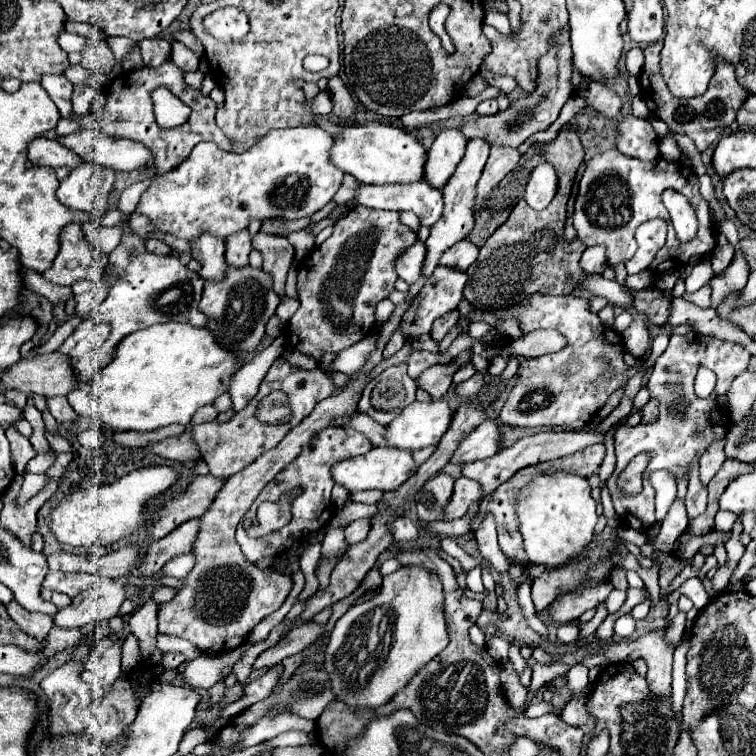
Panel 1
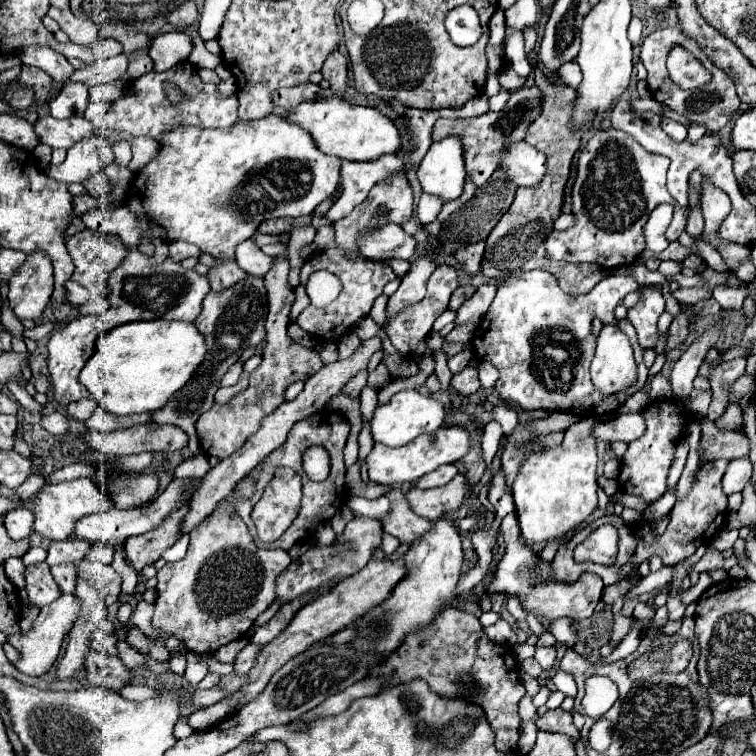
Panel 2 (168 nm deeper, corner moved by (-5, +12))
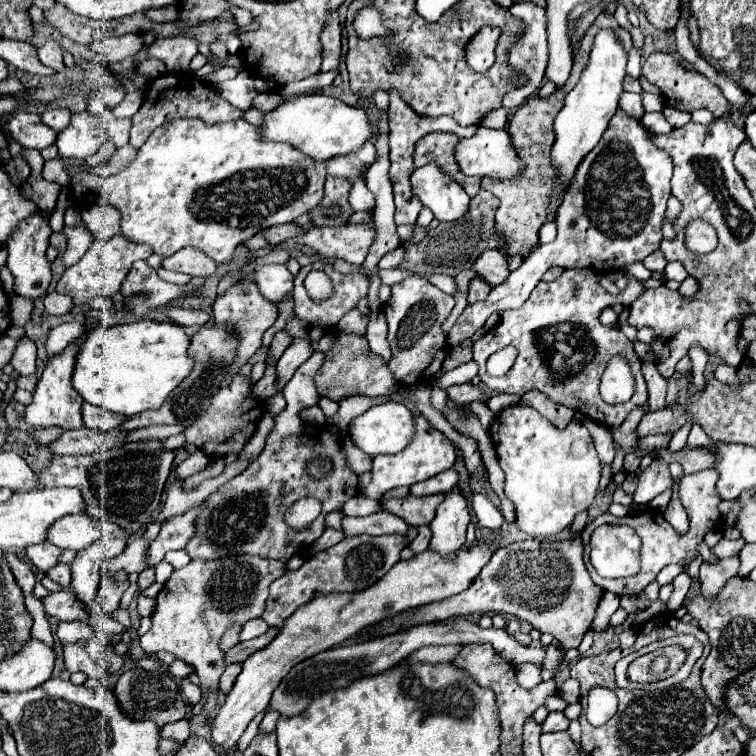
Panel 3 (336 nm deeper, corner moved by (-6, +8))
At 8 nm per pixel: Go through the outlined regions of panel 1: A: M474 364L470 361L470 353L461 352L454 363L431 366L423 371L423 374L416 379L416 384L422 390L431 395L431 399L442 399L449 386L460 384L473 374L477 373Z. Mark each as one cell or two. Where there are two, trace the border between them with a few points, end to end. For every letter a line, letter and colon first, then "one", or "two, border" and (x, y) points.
A: two, border (469, 361), (463, 363), (454, 372), (452, 382)

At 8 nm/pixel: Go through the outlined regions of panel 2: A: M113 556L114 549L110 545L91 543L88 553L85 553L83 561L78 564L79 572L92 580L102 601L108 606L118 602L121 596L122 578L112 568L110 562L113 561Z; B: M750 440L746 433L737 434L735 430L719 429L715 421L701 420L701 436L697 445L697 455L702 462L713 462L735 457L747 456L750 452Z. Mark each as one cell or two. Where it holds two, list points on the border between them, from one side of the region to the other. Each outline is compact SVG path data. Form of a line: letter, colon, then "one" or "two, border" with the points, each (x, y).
A: two, border (83, 560), (101, 560), (110, 565)
B: one

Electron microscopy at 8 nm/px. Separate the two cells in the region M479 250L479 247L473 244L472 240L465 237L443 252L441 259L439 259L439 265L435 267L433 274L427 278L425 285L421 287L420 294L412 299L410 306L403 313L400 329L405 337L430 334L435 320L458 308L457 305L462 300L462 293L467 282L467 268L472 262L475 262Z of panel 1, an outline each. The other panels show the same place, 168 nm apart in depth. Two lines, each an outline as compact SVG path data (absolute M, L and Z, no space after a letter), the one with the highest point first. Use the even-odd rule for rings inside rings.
M465 237L443 252L441 259L439 259L439 265L467 271L469 265L475 262L479 250L479 247L473 244L472 240Z
M438 265L425 285L421 287L420 294L412 299L411 304L403 313L400 329L405 337L418 337L421 334L430 334L433 322L447 314L455 311L462 300L462 293L467 282L466 271L450 266Z

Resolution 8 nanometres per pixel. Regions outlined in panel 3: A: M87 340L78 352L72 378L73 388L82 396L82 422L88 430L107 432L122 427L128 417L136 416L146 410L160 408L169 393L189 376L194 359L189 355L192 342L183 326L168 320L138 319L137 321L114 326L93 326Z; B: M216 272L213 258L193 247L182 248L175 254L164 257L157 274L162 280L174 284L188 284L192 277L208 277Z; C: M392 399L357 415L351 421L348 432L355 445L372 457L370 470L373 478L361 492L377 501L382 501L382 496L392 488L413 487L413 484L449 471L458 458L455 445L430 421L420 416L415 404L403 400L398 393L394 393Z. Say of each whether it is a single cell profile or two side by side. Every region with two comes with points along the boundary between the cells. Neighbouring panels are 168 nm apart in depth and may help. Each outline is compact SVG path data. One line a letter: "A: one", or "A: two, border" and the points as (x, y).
A: two, border (84, 402), (88, 401), (127, 417)
B: two, border (162, 267), (168, 270), (182, 271), (192, 276)
C: two, border (392, 401), (400, 400), (416, 415), (412, 438), (396, 453), (372, 457)

